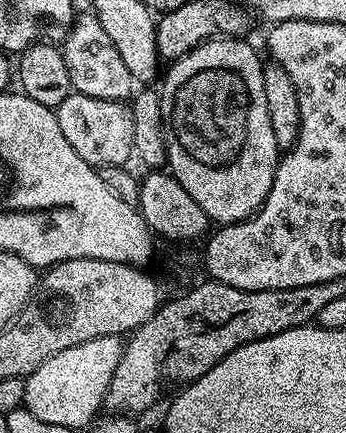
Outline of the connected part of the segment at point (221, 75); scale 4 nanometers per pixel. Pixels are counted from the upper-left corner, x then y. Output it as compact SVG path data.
M216 38L207 40L204 44L198 44L189 54L185 54L180 60L170 61L167 73L162 73L163 88L158 89L161 98L161 114L163 115L163 137L167 147L166 167L185 190L189 190L193 202L205 210L208 221L218 222L220 225L237 224L240 220L249 220L267 200L269 190L273 186L275 177L275 167L281 159L281 150L277 146L277 138L273 138L273 126L269 122L269 109L265 106L265 86L263 85L263 65L264 61L259 60L259 56L246 44L243 38Z

